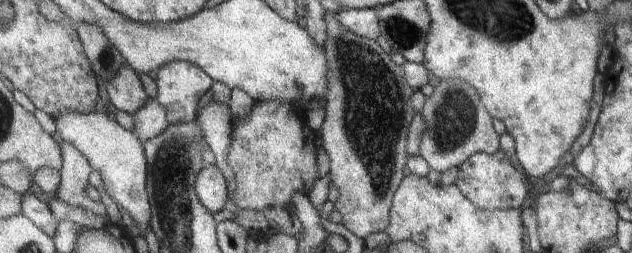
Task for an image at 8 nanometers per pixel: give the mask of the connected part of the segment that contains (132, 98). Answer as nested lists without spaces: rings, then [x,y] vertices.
[[[128,65],[108,83],[108,95],[117,110],[133,115],[151,101],[139,74]]]

